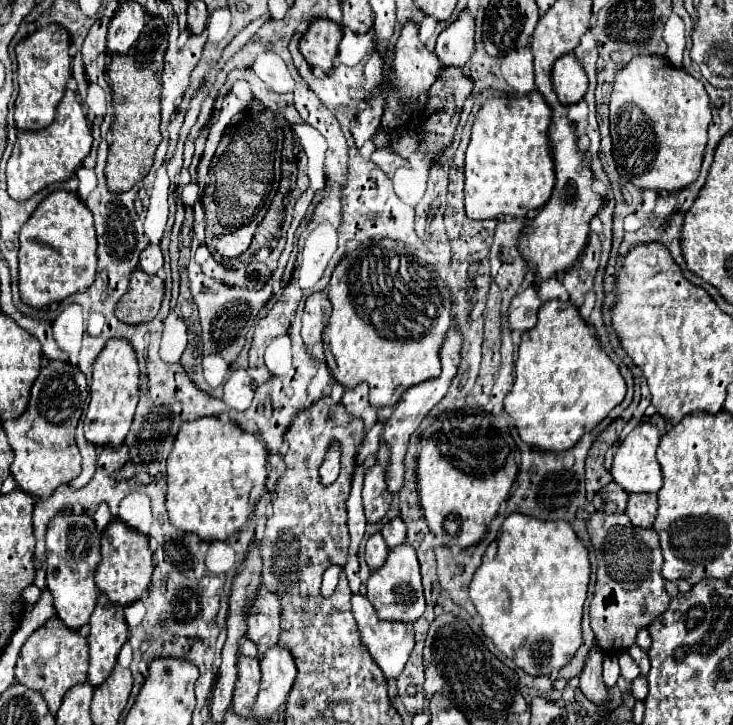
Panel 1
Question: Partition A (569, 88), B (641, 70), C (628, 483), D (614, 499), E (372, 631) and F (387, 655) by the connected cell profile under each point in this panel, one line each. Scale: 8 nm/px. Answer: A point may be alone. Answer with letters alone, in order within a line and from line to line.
A
B
C
D
E F

